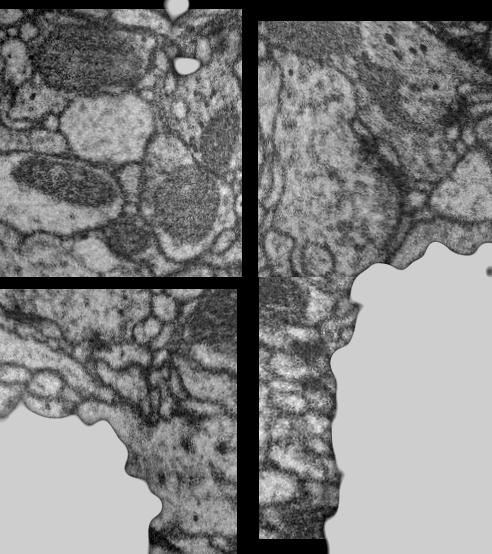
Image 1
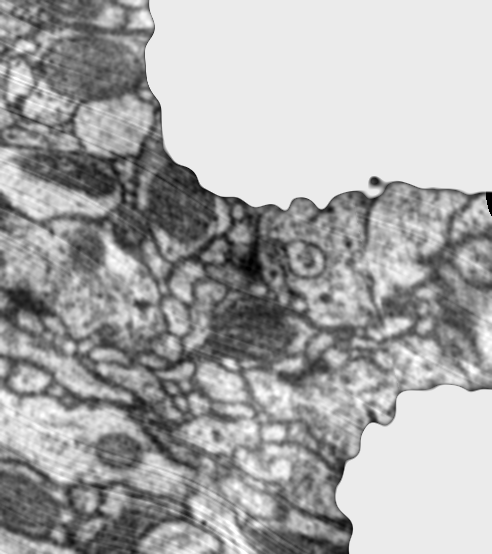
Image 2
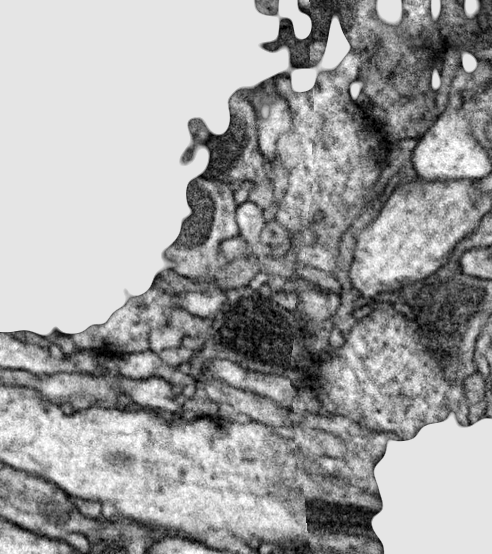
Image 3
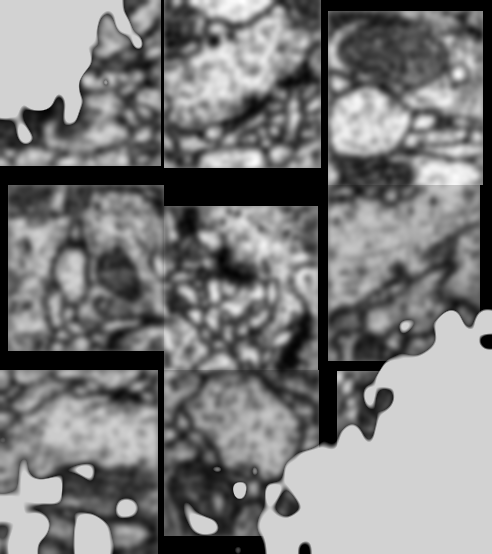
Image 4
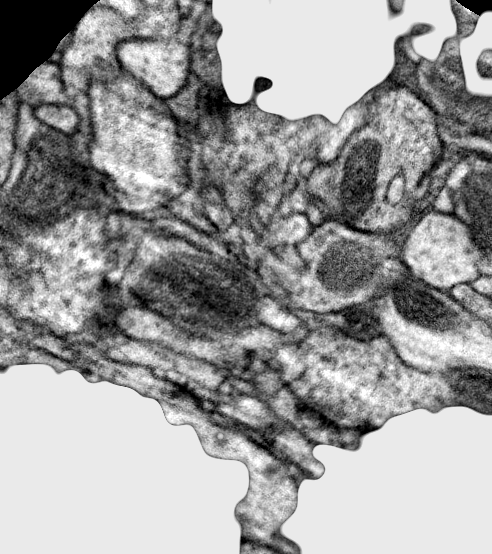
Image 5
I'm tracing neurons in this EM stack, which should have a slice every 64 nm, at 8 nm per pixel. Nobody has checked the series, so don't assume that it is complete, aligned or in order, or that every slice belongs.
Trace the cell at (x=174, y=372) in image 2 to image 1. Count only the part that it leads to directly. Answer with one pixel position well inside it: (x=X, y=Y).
(x=161, y=358)

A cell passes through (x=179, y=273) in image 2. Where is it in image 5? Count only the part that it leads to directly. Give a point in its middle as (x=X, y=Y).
(x=272, y=314)

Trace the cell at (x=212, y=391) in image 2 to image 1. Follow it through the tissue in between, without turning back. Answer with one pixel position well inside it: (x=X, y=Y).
(x=211, y=387)

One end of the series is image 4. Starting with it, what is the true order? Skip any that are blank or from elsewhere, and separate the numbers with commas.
4, 5, 3, 1, 2

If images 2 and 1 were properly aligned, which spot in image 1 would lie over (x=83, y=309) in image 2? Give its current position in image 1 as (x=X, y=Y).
(x=76, y=316)

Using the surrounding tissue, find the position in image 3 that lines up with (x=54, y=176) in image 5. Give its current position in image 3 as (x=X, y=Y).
(x=441, y=308)

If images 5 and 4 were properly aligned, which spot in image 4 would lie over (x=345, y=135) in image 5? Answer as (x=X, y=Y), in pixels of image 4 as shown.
(x=84, y=267)

